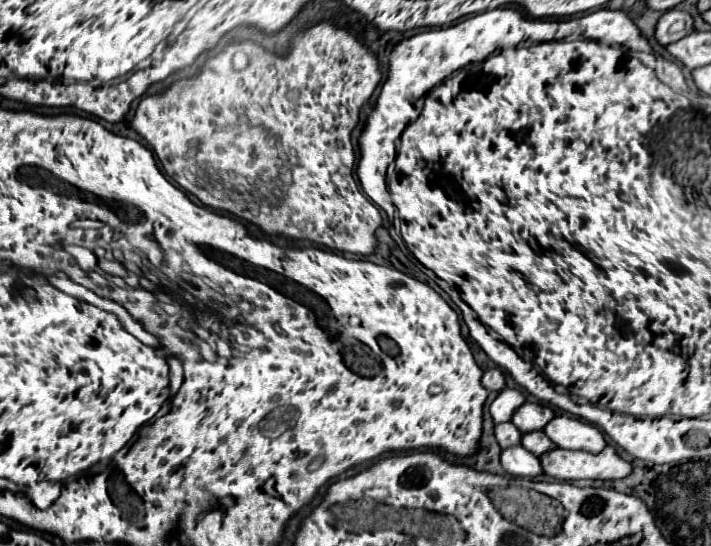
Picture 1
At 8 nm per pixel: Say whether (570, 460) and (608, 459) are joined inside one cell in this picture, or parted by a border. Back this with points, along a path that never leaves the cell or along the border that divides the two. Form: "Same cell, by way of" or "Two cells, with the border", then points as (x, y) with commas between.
Same cell, by way of (590, 459)

